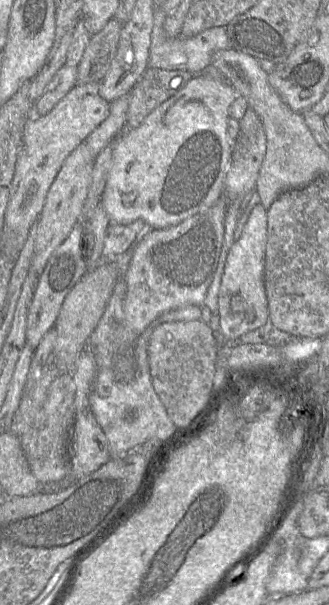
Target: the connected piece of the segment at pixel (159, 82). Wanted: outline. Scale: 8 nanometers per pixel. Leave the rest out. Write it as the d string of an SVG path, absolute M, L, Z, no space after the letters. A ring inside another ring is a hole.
M147 67L129 92L127 127L138 126L158 105L179 92L193 74L186 70Z

